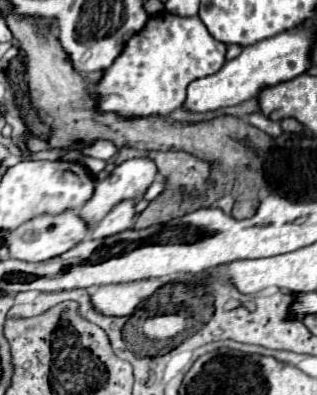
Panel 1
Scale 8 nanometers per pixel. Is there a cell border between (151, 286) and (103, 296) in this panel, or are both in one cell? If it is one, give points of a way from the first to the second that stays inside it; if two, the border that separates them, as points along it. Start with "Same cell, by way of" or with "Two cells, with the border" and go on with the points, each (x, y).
Same cell, by way of (127, 293)

